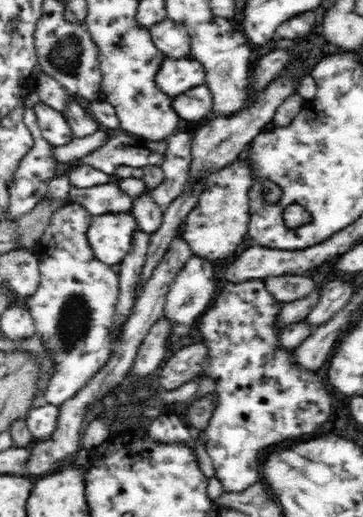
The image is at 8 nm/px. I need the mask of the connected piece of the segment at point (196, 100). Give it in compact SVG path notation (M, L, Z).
M205 84L195 86L172 98L171 106L180 119L197 124L198 121L212 112L212 93Z

